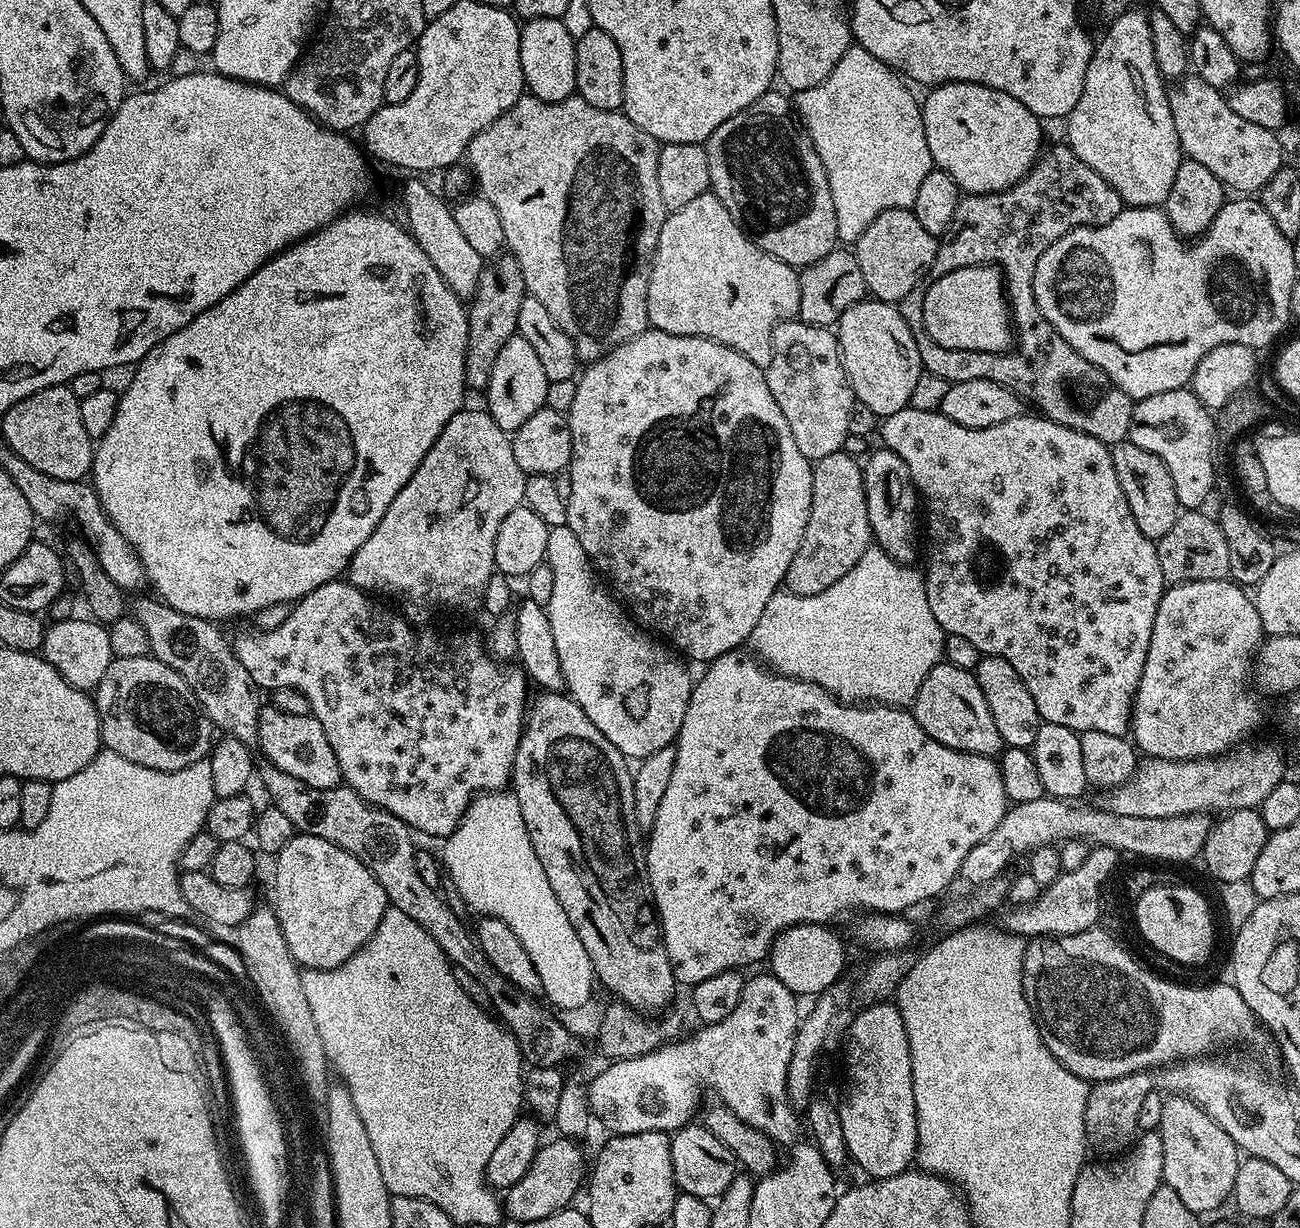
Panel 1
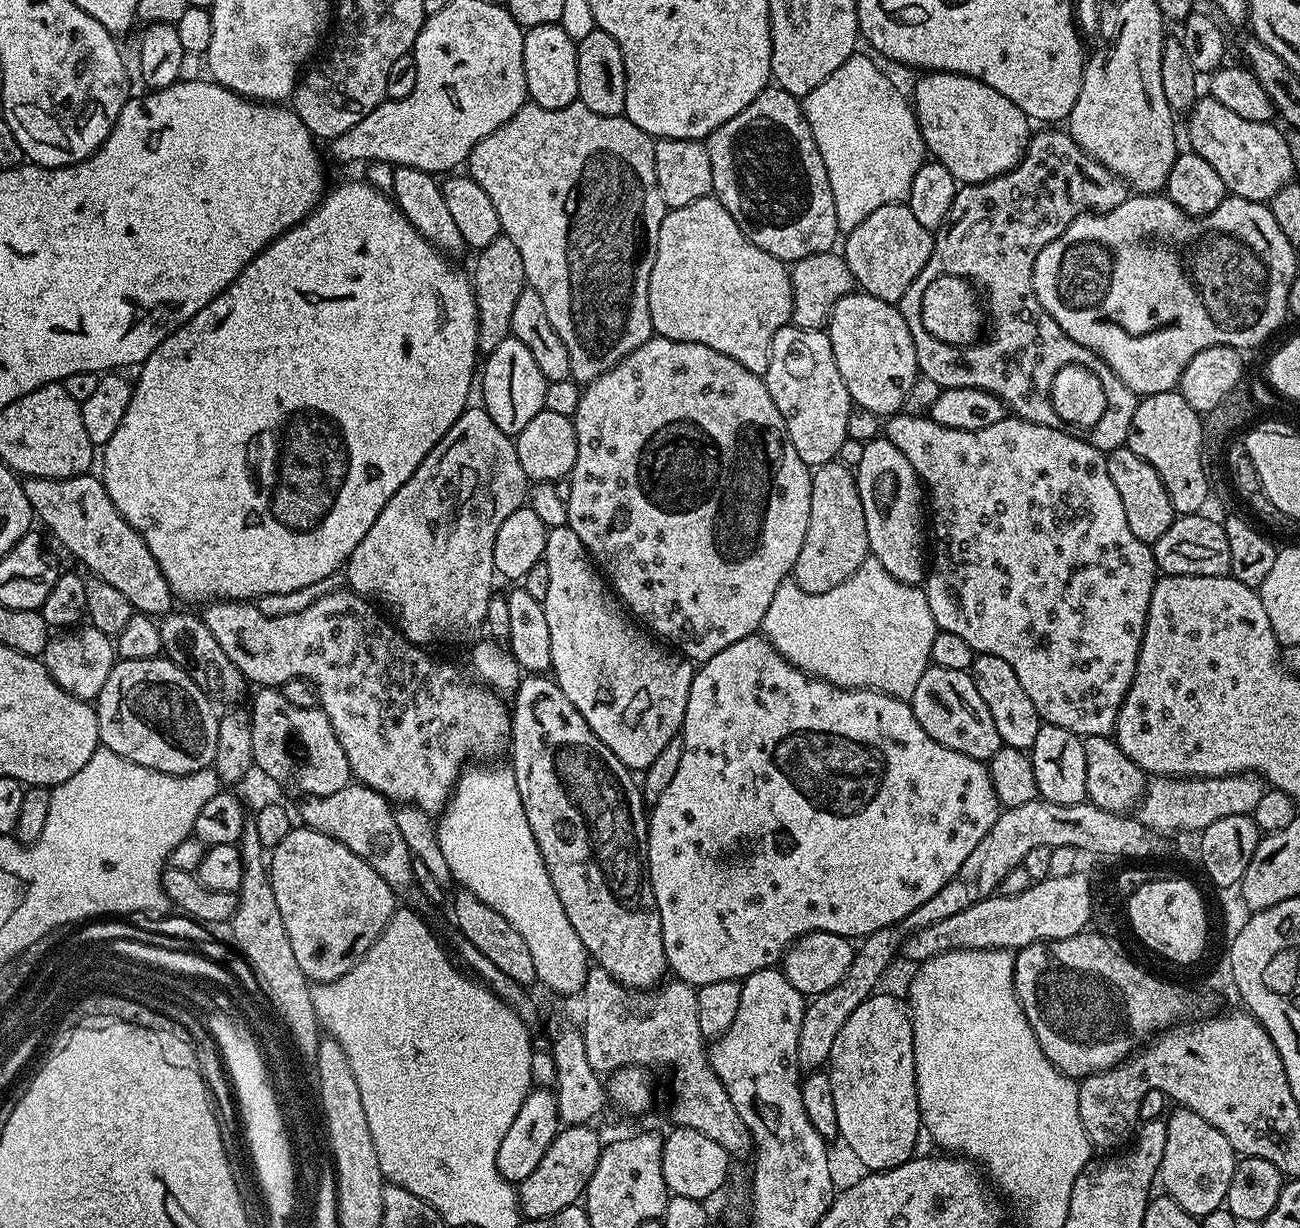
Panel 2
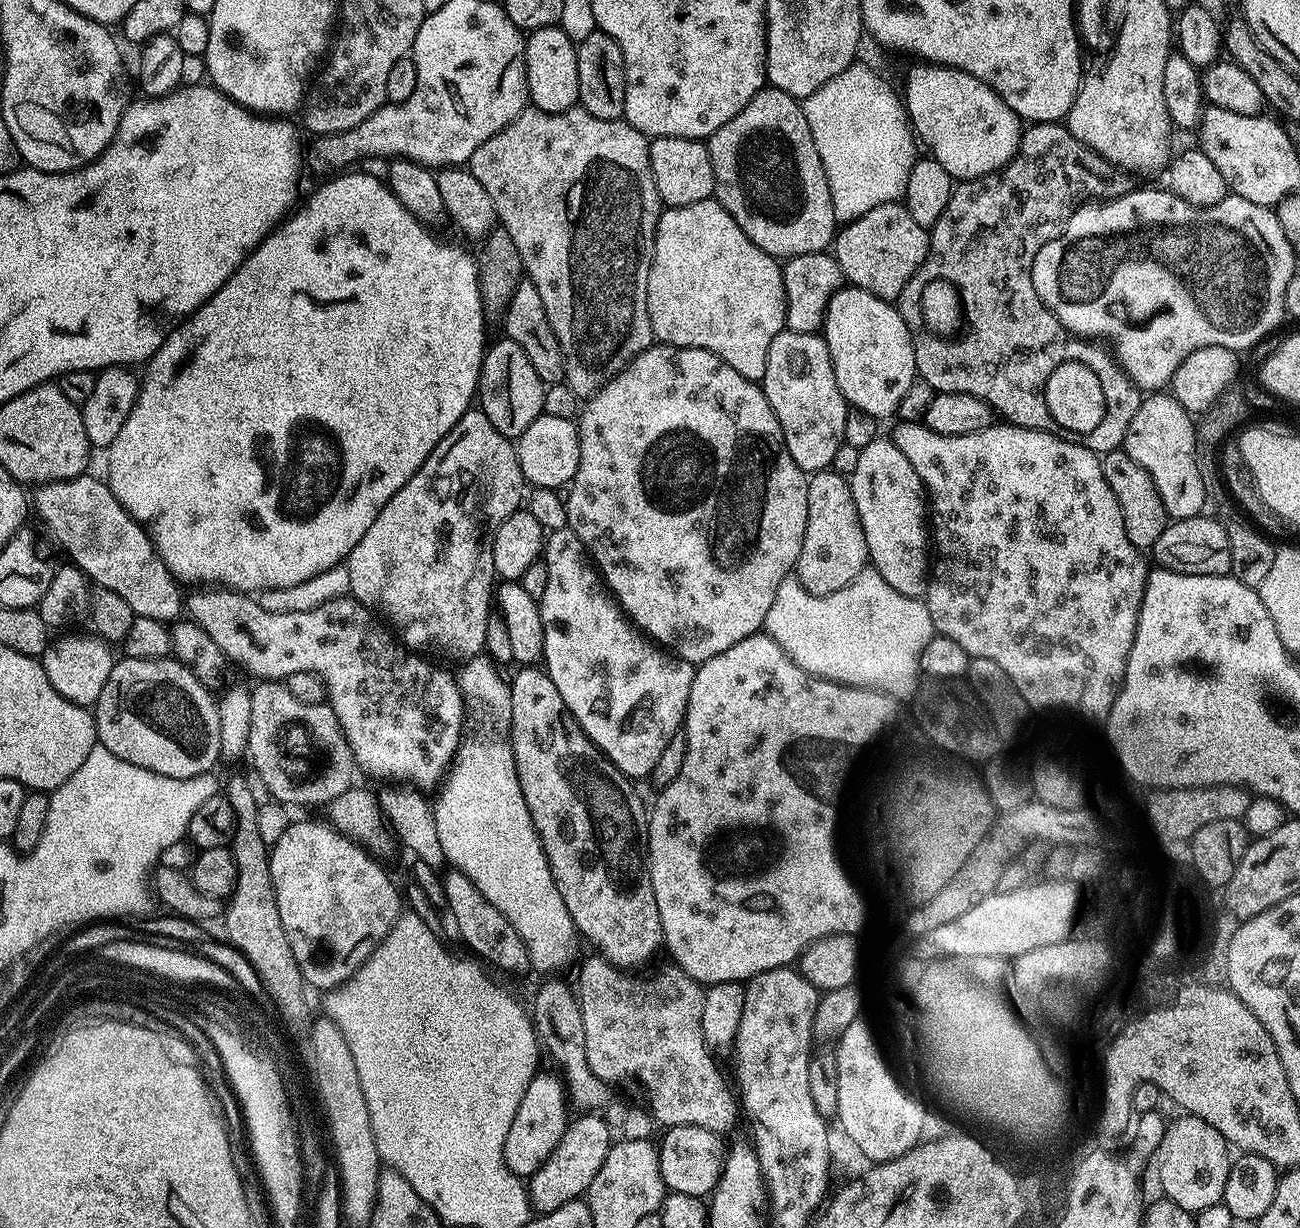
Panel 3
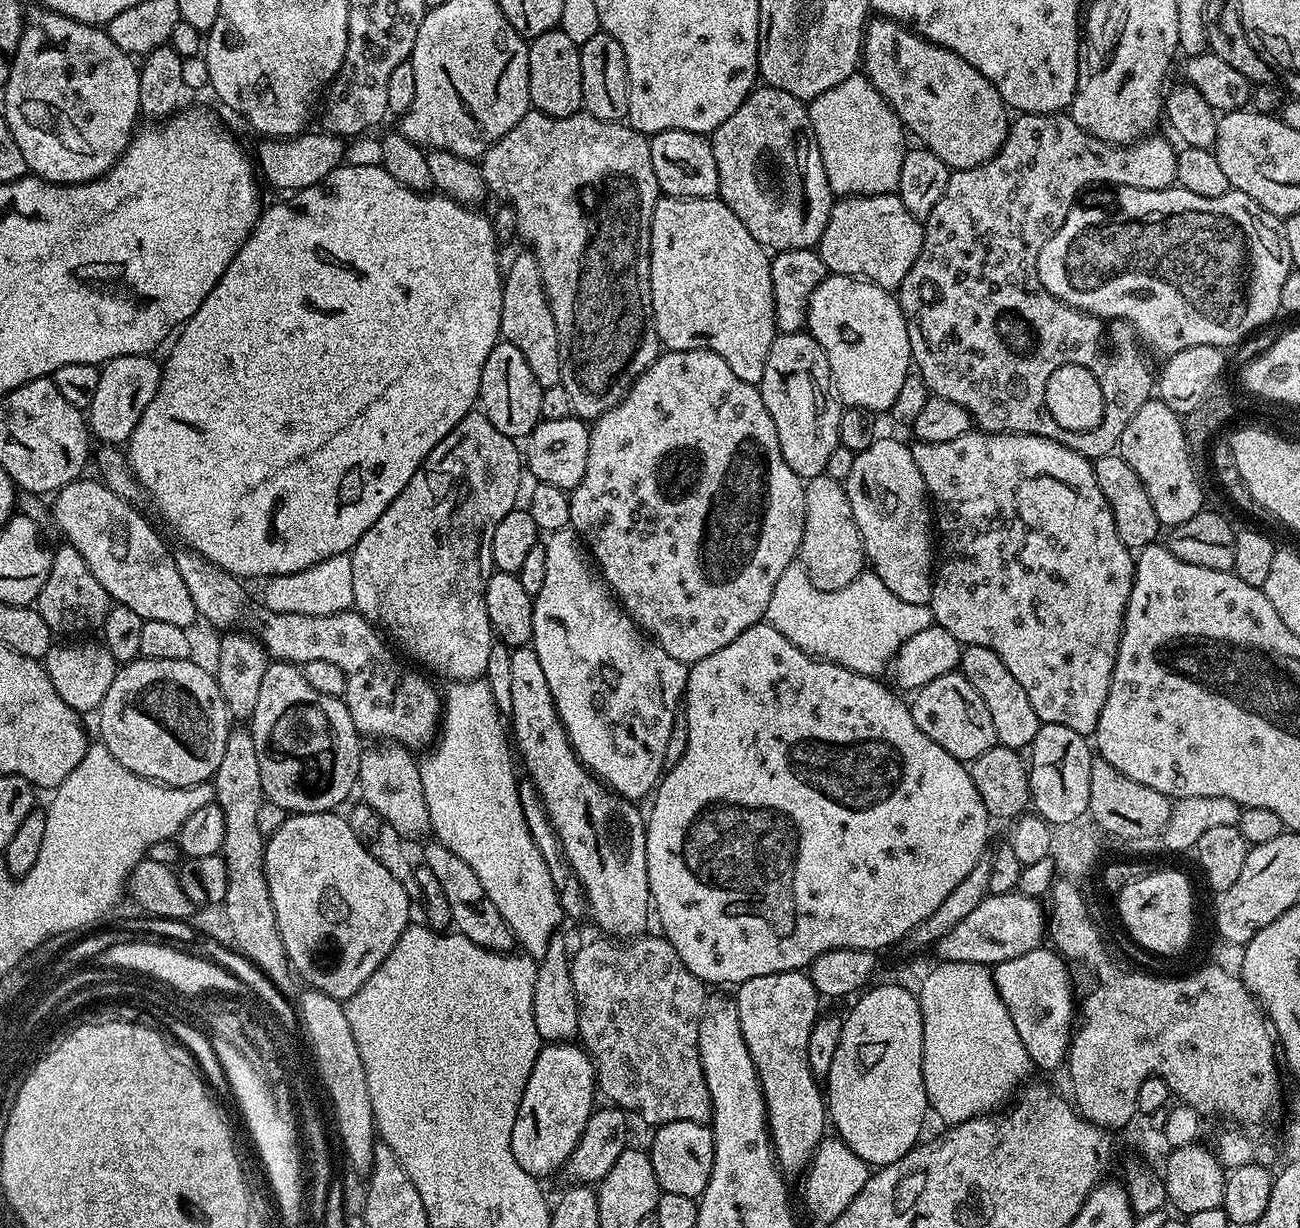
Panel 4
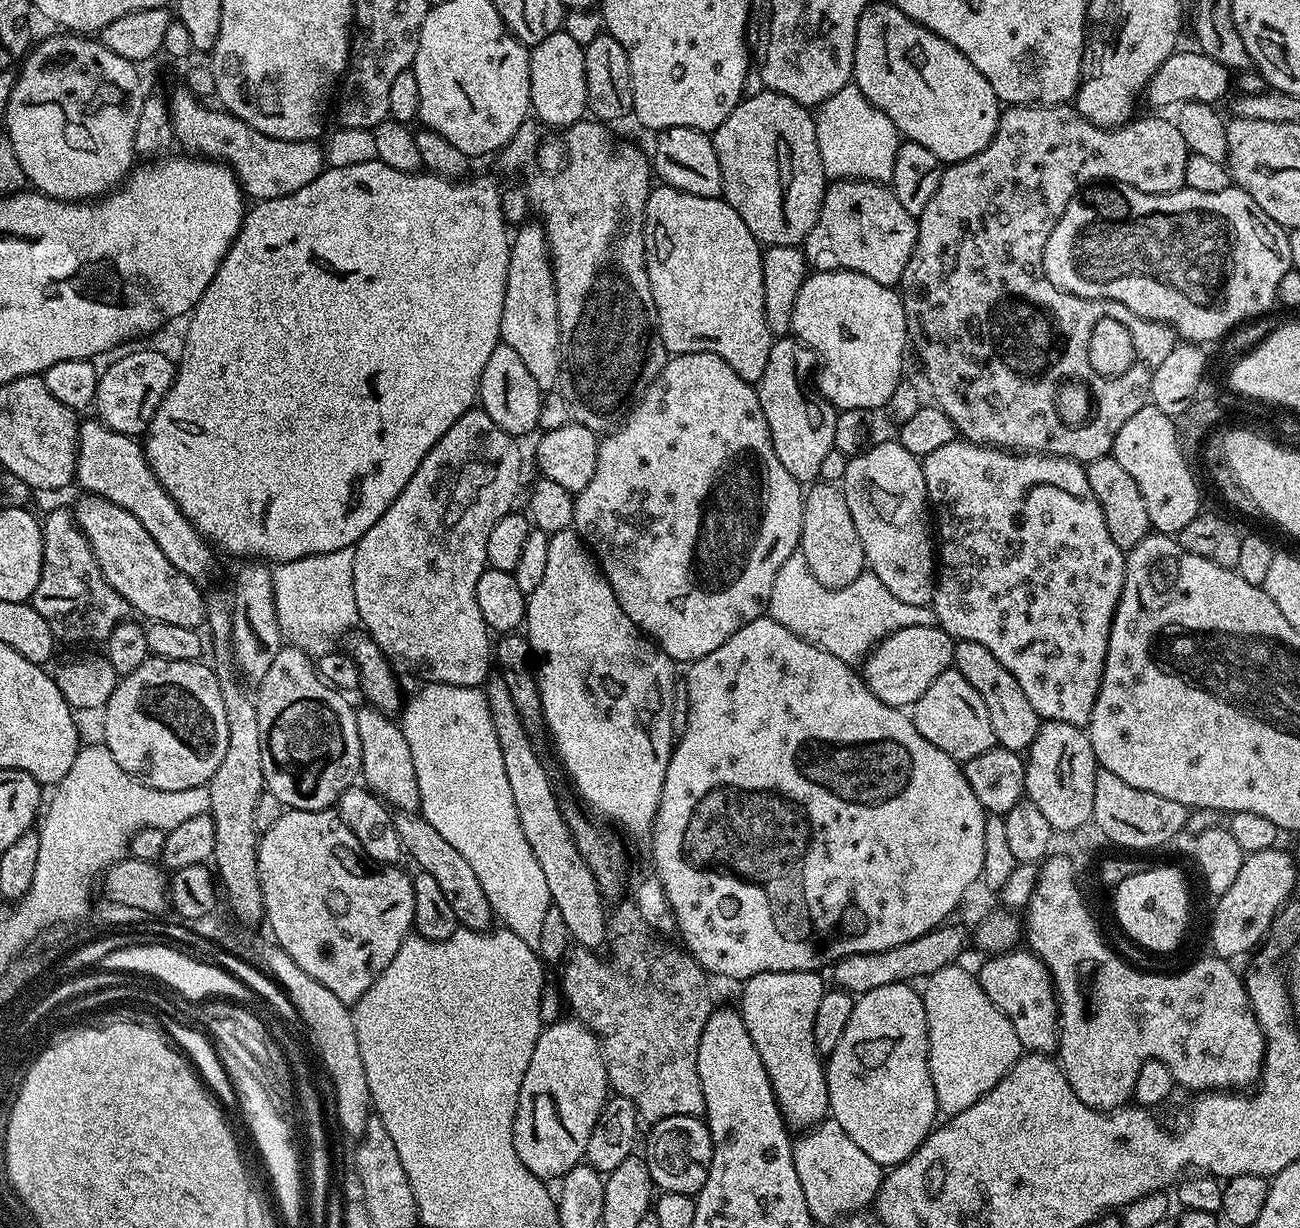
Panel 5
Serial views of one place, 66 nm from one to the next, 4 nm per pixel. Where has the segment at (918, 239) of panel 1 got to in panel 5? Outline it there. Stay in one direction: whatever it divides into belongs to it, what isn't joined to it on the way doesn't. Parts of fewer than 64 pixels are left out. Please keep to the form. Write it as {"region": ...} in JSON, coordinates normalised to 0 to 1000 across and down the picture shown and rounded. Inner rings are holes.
{"region":[[[642,147],[635,152],[629,181],[626,181],[626,187],[623,187],[623,191],[618,195],[618,211],[622,216],[628,217],[637,205],[644,219],[666,223],[666,226],[672,226],[672,230],[689,233],[692,232],[697,220],[697,213],[700,213],[700,207],[705,200],[705,181],[705,177],[695,169],[685,152],[673,150],[672,147]]]}

